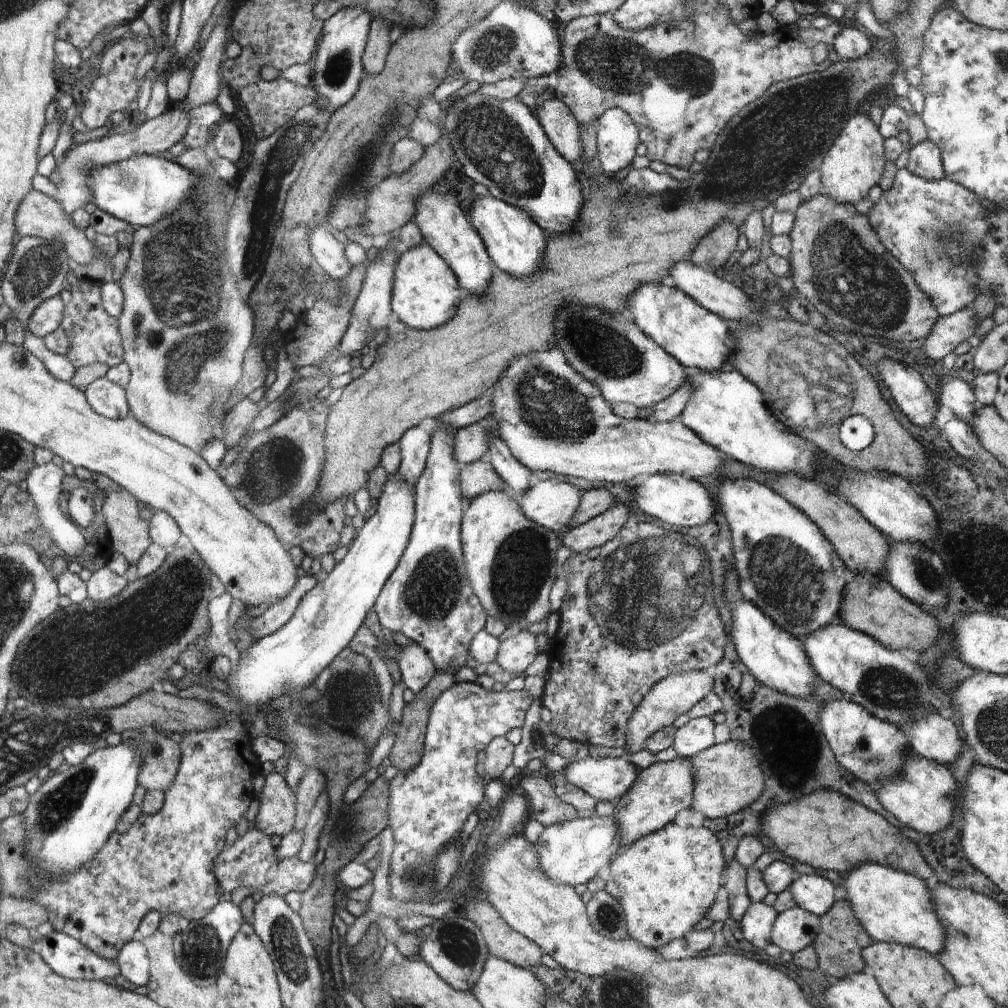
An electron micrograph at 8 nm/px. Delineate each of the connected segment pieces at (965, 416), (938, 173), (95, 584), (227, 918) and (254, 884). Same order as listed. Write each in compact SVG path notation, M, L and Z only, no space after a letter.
M941 371L941 375L940 404L948 406L960 420L972 425L979 405L972 386L962 379L954 378L952 373L945 376Z
M930 139L909 148L909 161L906 168L926 180L945 178L940 149Z
M108 565L93 572L85 583L87 597L92 598L93 601L110 600L124 592L128 585L128 582L124 580L124 575L116 576Z
M223 901L219 902L202 920L183 922L180 930L173 936L173 951L194 984L201 987L216 984L223 971L232 939L238 934L245 921L239 906L232 901Z
M244 828L232 846L223 848L220 856L216 858L214 872L225 892L232 892L238 886L245 886L250 888L252 894L262 892L263 896L284 897L292 890L303 893L312 888L313 881L317 878L317 866L313 862L305 863L297 856L280 859L277 850L272 848L268 835L256 828L253 830Z

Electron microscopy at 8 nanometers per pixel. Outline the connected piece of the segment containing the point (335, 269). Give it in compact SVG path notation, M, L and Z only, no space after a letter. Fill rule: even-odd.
M317 225L316 228L312 228L309 237L311 252L330 279L337 282L348 276L351 266L345 255L345 245L334 237L330 228Z

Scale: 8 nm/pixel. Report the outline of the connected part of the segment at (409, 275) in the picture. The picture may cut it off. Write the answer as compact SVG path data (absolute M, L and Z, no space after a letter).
M422 242L400 251L393 272L391 309L404 324L428 330L448 322L462 303L462 294L469 292L460 290L458 277L431 245Z

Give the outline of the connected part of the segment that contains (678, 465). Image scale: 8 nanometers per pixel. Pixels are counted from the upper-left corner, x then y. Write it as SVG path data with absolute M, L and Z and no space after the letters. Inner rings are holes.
M562 350L534 352L532 356L520 356L512 368L508 368L508 376L498 383L500 388L490 390L492 394L492 416L497 420L498 436L508 445L516 460L524 463L532 472L550 470L564 476L585 478L590 482L610 482L620 484L636 478L638 474L670 474L685 475L689 479L698 480L704 476L721 479L724 455L716 447L707 444L682 421L653 422L649 419L625 419L612 412L600 394L597 384L577 373L568 364ZM538 362L556 362L554 374L542 374Z

